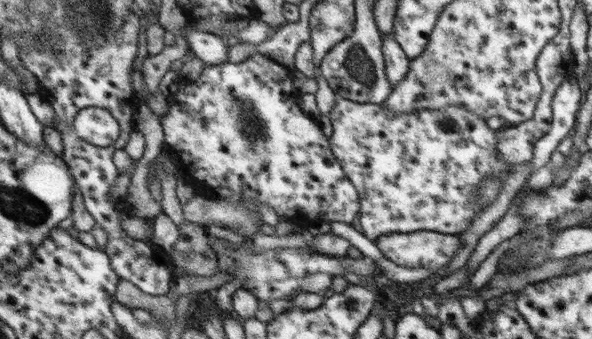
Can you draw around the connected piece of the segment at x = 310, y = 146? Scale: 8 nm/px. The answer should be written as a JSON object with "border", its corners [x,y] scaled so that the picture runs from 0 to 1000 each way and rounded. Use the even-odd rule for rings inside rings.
{"border":[[[431,156],[405,189],[377,186],[345,201],[336,233],[306,242],[304,257],[294,277],[292,289],[299,295],[301,310],[297,316],[285,313],[284,330],[272,348],[279,437],[292,472],[299,525],[323,546],[329,566],[338,572],[336,578],[360,584],[363,593],[380,593],[380,599],[390,599],[400,605],[400,611],[407,605],[424,622],[431,622],[438,640],[443,640],[438,608],[429,602],[431,590],[438,590],[441,599],[448,599],[451,608],[461,614],[461,622],[471,634],[471,643],[502,640],[517,664],[530,652],[549,652],[554,658],[569,652],[593,664],[596,649],[600,649],[600,637],[608,628],[608,578],[598,546],[584,525],[578,493],[571,484],[571,472],[561,451],[557,407],[546,395],[537,357],[512,333],[505,307],[502,307],[498,257],[488,204],[439,156]]]}

